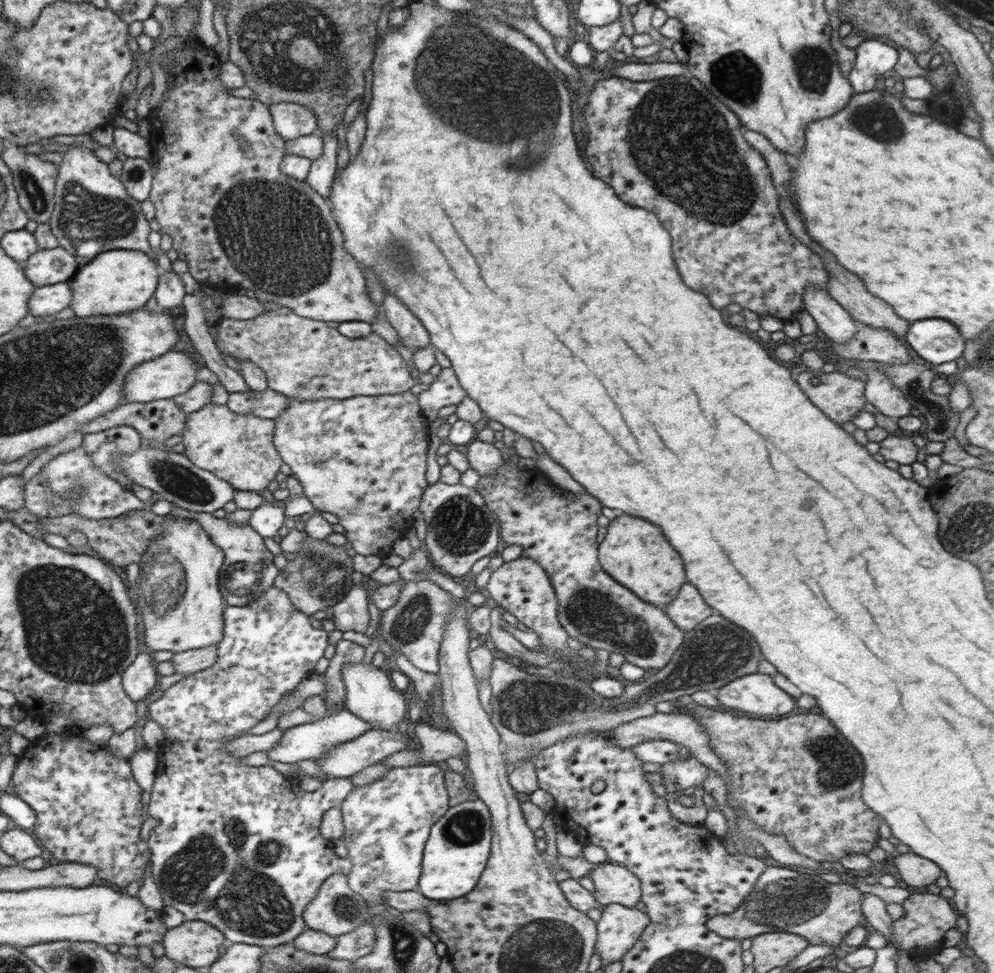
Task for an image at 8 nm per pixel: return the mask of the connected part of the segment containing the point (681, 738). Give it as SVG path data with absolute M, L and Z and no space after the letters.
M646 713L644 718L638 718L632 722L624 722L619 724L611 730L604 730L604 732L613 740L614 746L620 746L621 748L632 748L642 745L647 740L666 740L682 744L690 751L690 754L698 760L702 765L717 772L722 779L727 778L726 763L722 762L716 754L712 752L710 748L709 734L705 731L705 728L701 725L699 720L696 720L691 715L683 713Z

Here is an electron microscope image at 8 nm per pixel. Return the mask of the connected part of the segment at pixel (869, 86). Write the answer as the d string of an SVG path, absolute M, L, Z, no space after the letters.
M864 39L855 48L855 65L847 76L854 93L876 90L876 82L890 76L898 62L898 50L877 39Z

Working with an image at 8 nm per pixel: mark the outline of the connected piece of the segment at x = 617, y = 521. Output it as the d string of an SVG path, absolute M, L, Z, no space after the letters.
M619 514L618 517L611 520L607 526L605 538L599 544L598 556L602 568L616 581L630 589L638 598L652 603L660 607L663 611L665 606L677 595L680 587L686 582L684 576L684 566L682 566L682 558L678 556L678 552L666 542L662 530L658 530L658 526L640 520L640 518L632 518L626 514Z

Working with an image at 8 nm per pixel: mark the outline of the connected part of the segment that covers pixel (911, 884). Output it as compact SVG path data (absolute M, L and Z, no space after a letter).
M909 851L895 858L894 864L898 868L903 882L908 888L915 889L935 883L937 878L944 875L943 870L927 858Z

